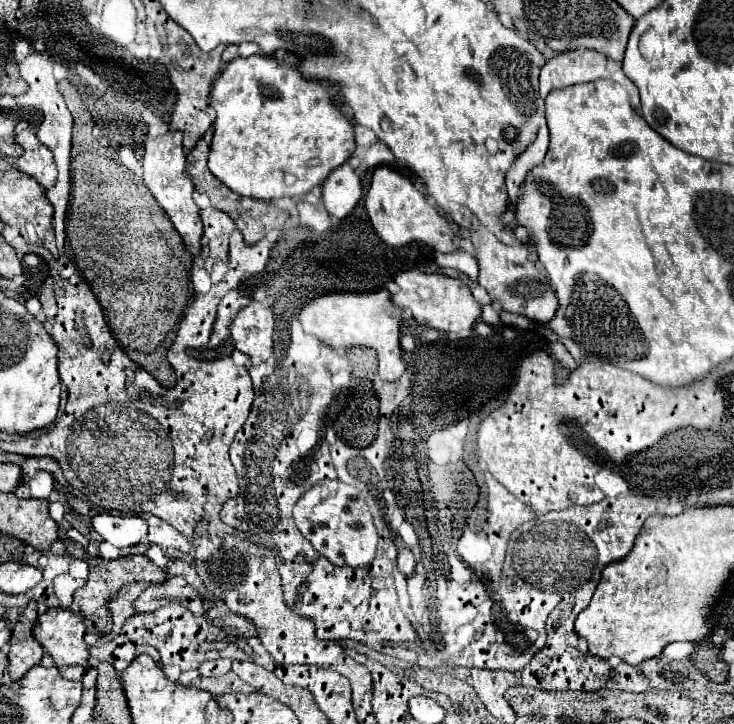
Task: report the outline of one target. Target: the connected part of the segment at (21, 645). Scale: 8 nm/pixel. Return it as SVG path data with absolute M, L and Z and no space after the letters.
M37 603L27 605L13 627L9 641L9 667L7 667L11 681L23 679L23 675L31 667L39 665L43 657L43 647L33 637L35 621L37 621Z

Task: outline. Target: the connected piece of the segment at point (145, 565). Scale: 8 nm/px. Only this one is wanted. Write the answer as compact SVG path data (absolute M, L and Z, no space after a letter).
M129 555L129 557L121 557L117 561L103 561L101 557L89 557L87 559L89 563L89 579L87 579L87 585L83 589L79 589L79 593L75 593L75 599L73 599L73 605L79 607L79 611L83 613L85 619L93 621L95 629L101 633L101 635L107 635L111 633L111 617L109 617L109 601L117 595L117 591L127 585L127 583L133 583L133 581L147 581L147 583L163 583L167 573L157 567L147 555Z

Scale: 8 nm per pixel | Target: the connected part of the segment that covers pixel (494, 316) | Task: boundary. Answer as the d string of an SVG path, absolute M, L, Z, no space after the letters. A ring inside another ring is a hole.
M481 305L479 319L485 321L485 323L489 323L489 325L497 325L499 323L499 313L495 311L493 305Z

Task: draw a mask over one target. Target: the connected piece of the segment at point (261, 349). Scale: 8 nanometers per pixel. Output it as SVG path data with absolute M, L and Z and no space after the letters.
M251 301L237 313L231 323L231 337L235 347L251 359L267 361L273 355L273 313L271 307Z

